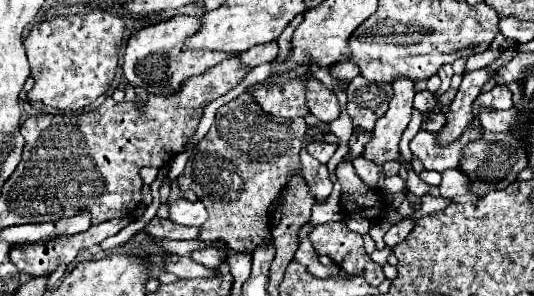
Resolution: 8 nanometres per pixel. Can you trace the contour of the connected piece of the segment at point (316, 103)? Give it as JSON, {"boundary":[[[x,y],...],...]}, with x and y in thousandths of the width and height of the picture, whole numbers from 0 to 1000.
{"boundary":[[[596,267],[577,274],[577,361],[584,389],[599,409],[625,409],[637,395],[637,348],[625,314],[618,314]]]}

